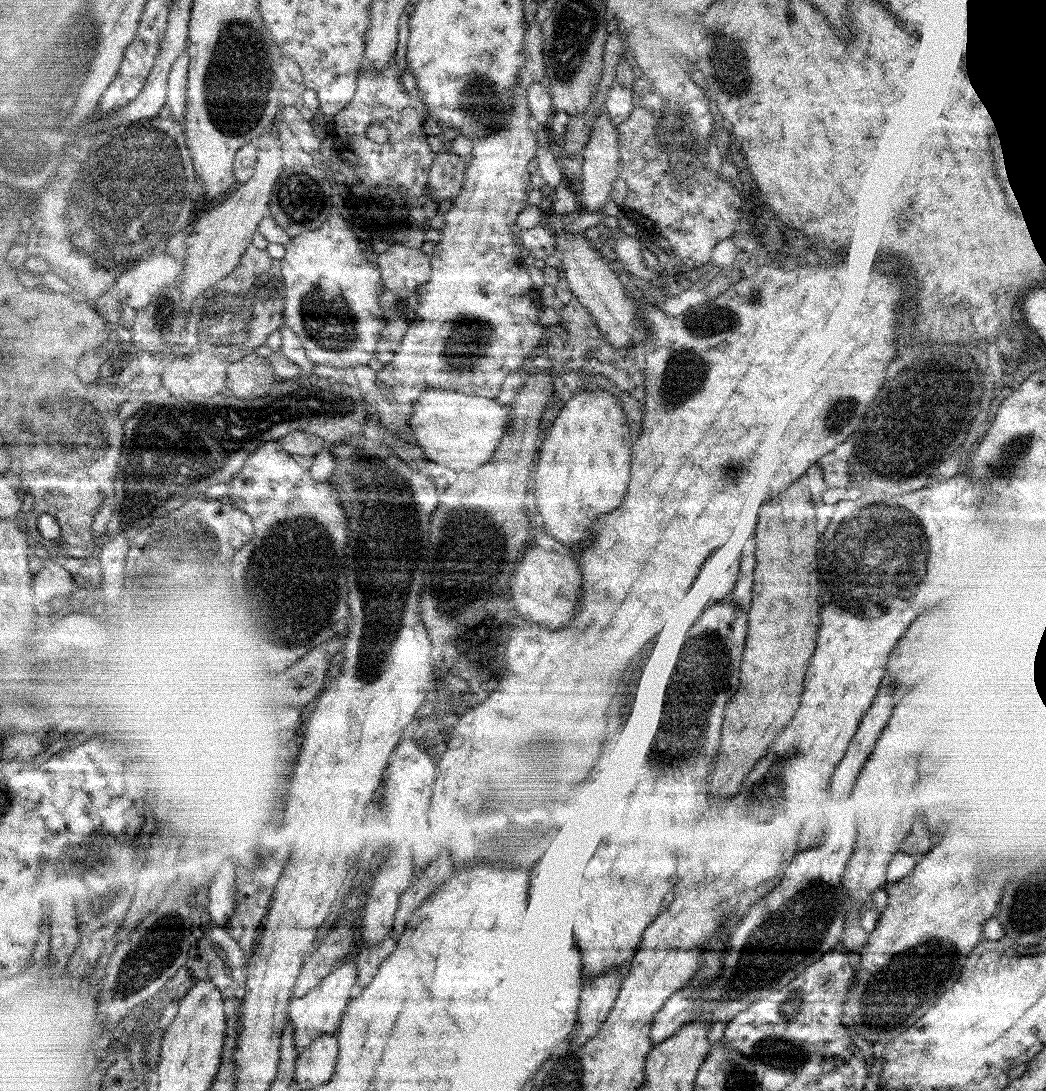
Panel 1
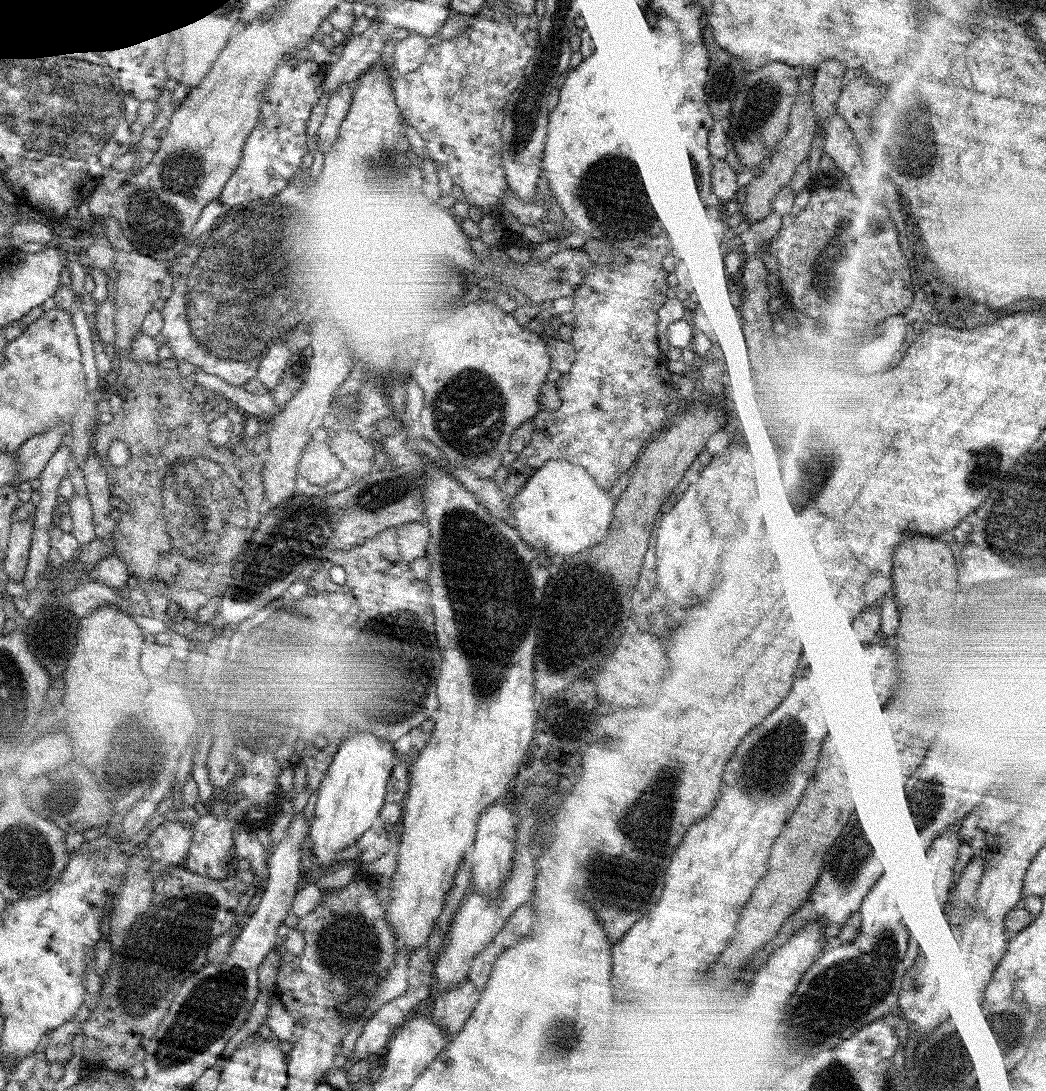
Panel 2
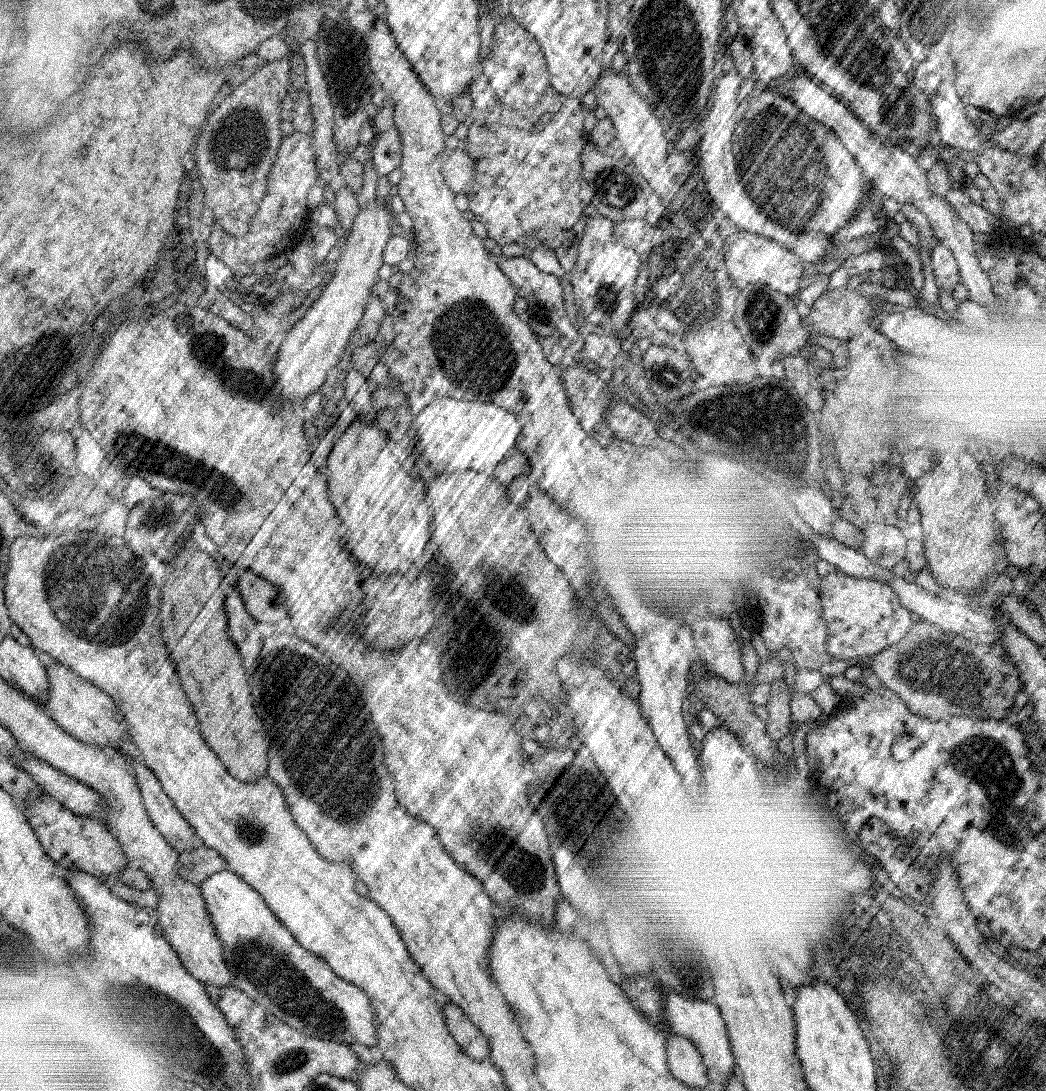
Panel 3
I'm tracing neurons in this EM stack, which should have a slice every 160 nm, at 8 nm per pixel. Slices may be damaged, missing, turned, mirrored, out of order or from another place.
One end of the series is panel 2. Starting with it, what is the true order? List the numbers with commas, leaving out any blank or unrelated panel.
2, 1, 3

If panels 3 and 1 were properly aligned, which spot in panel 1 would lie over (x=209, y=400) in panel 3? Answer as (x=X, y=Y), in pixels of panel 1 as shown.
(x=743, y=379)

